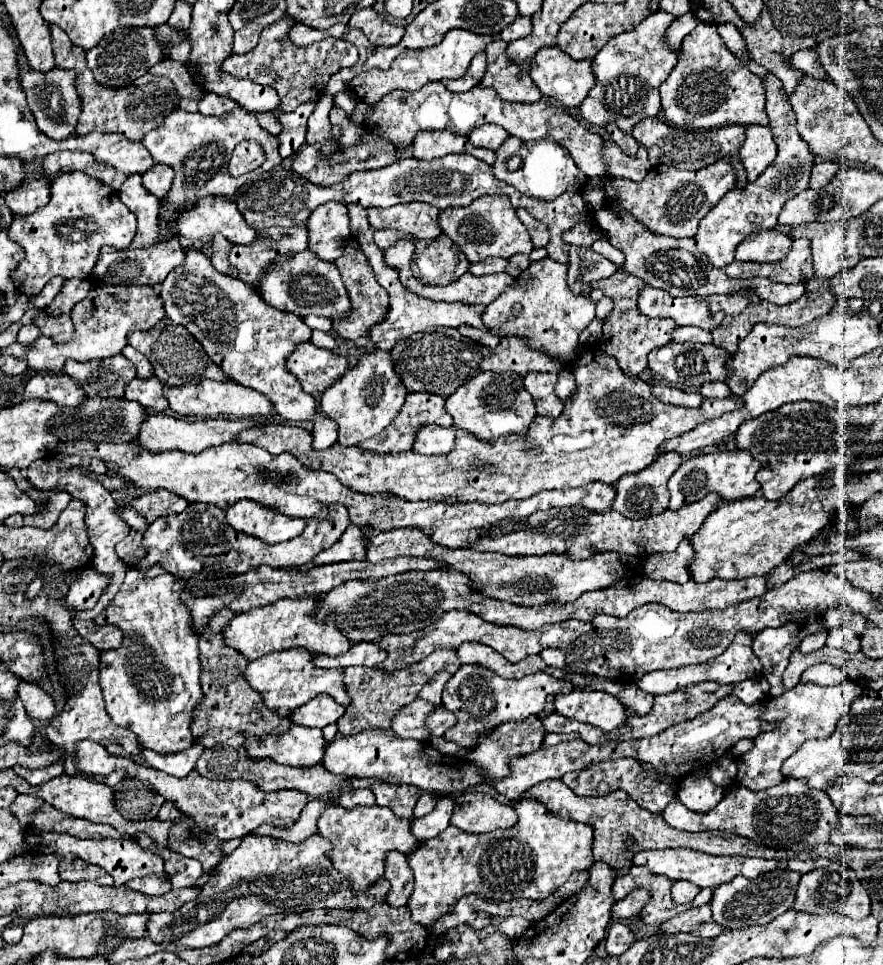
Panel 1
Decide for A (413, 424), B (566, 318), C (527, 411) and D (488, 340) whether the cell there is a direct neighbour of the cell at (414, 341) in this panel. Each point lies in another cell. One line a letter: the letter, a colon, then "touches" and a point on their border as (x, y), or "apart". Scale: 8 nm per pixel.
A: touches (427, 393)
B: touches (534, 350)
C: touches (484, 371)
D: touches (478, 342)

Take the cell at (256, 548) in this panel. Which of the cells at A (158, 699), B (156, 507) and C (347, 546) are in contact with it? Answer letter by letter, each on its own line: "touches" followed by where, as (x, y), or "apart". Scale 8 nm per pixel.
A: touches (163, 569)
B: touches (169, 514)
C: touches (328, 547)

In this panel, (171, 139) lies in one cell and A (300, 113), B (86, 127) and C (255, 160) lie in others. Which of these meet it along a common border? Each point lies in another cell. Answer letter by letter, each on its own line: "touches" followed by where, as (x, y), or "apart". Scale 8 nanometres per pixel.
A: touches (278, 149)
B: touches (157, 124)
C: touches (232, 153)

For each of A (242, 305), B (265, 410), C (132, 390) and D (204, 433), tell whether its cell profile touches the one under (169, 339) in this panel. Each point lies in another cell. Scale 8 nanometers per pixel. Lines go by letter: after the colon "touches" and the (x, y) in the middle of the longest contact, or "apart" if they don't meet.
A: touches (199, 343)
B: touches (197, 381)
C: touches (159, 380)
D: apart

